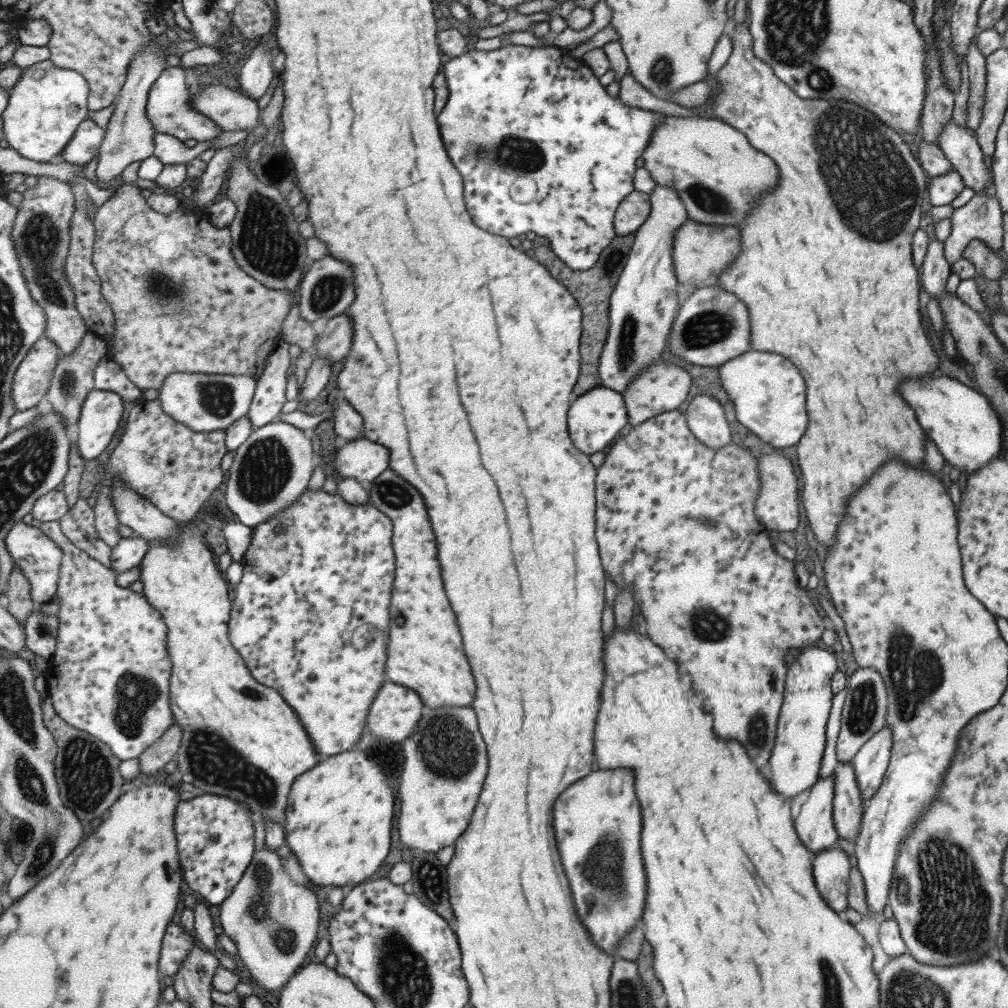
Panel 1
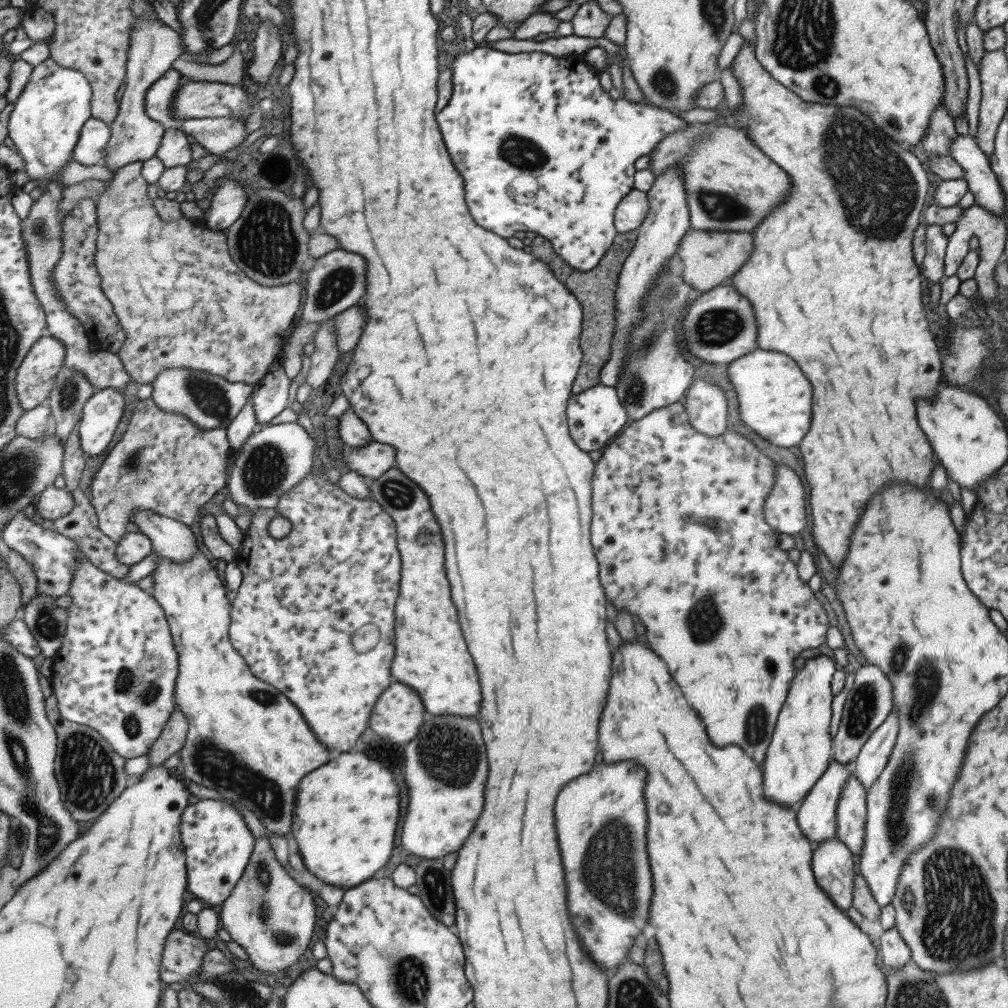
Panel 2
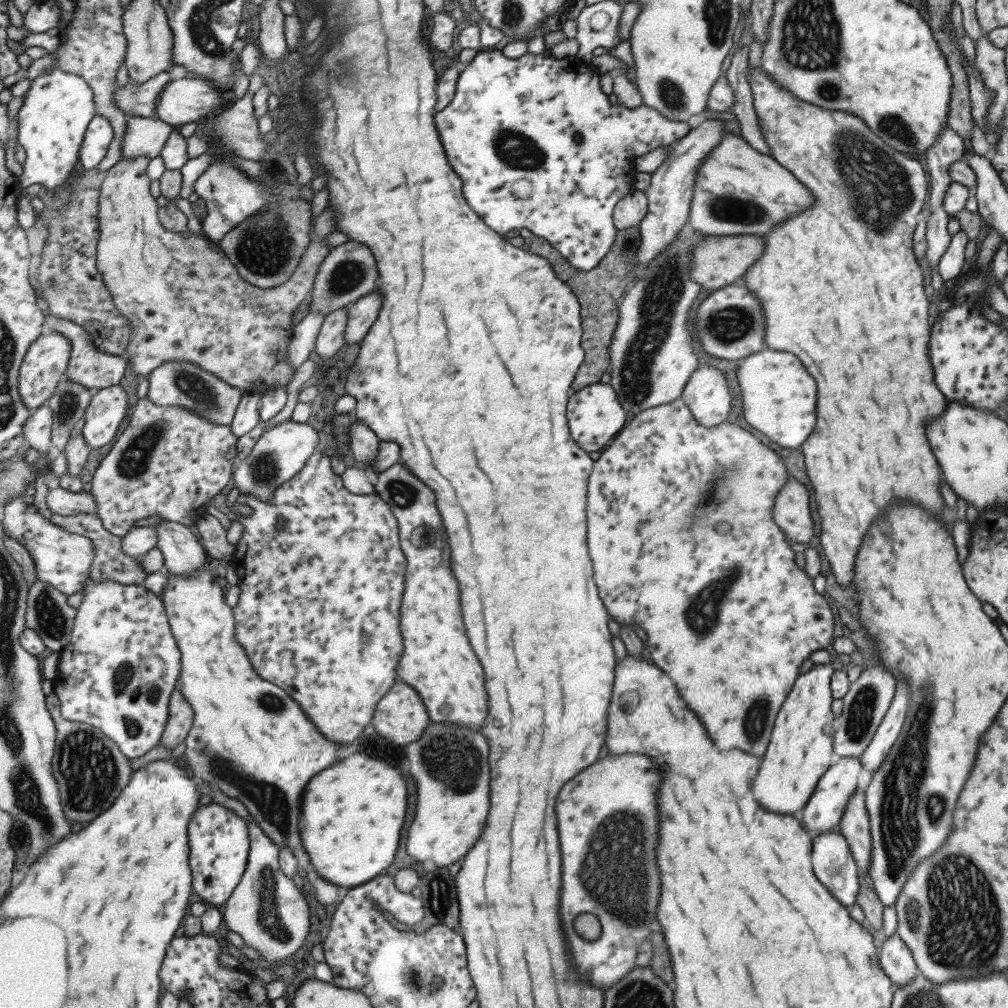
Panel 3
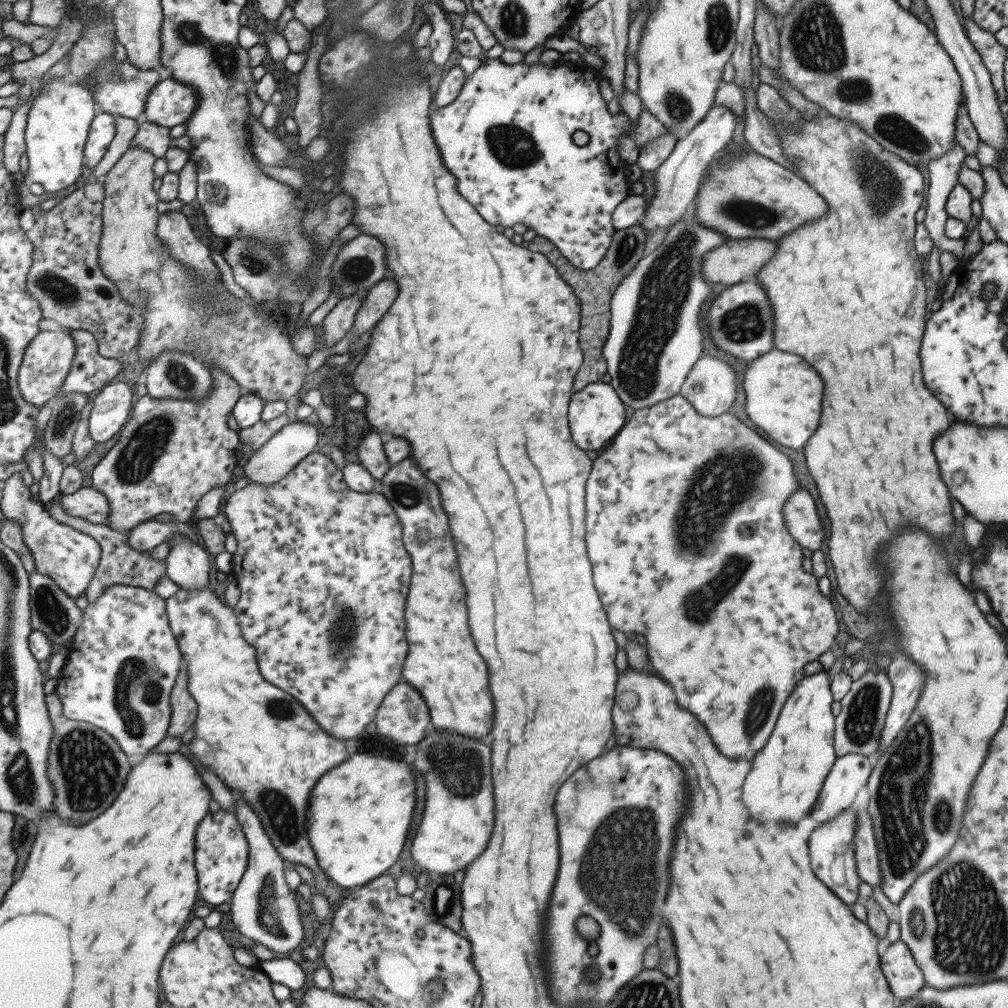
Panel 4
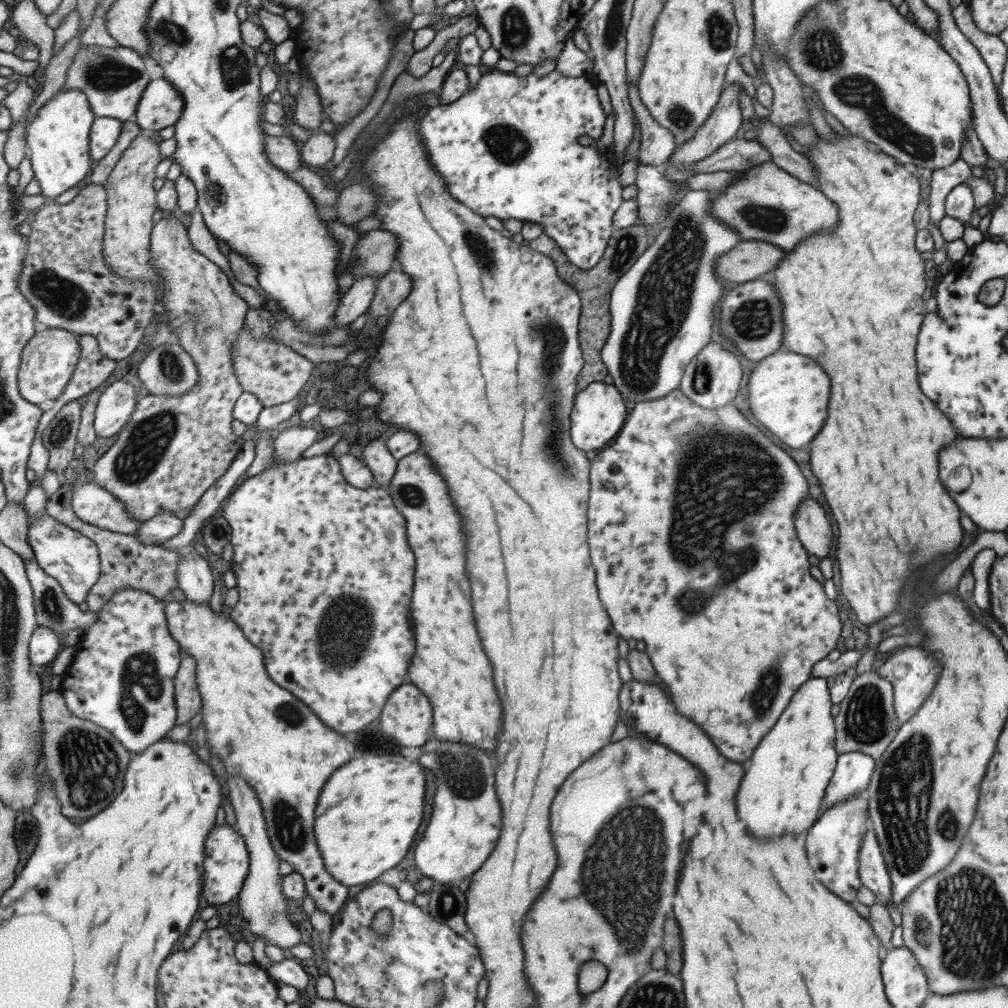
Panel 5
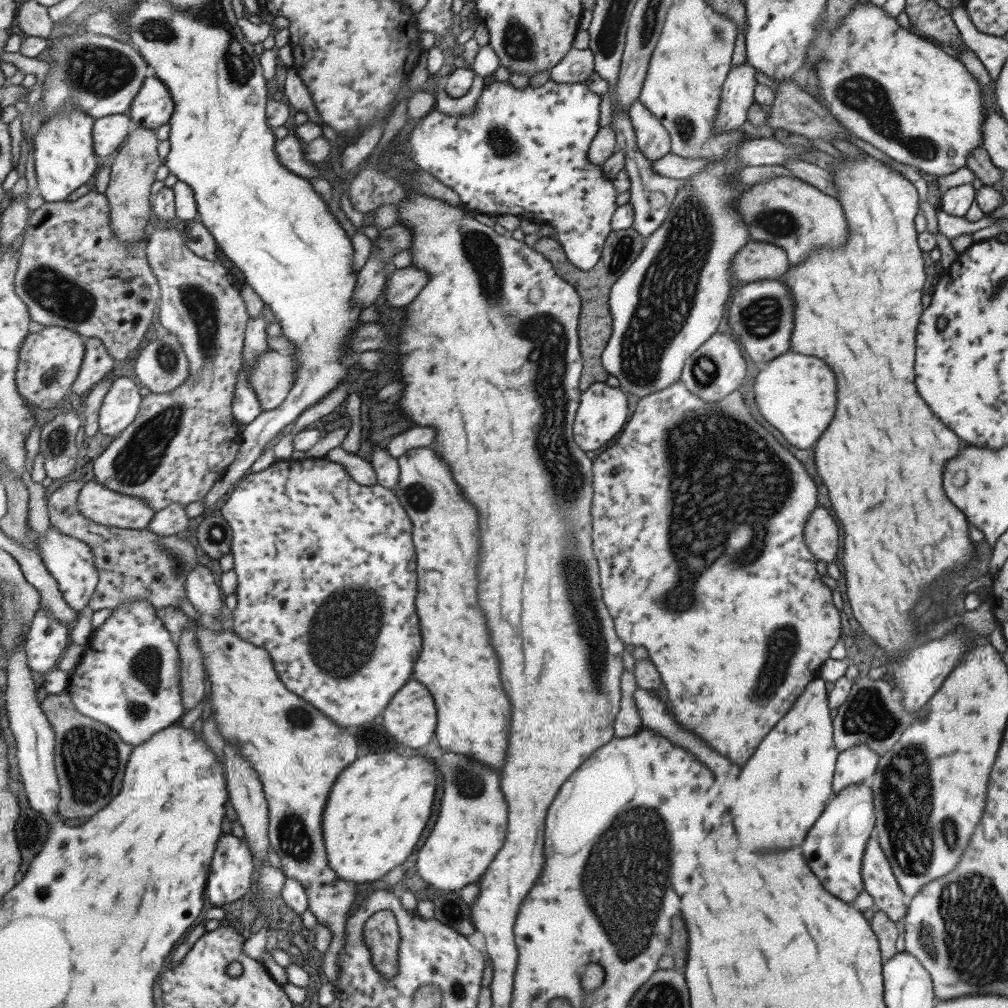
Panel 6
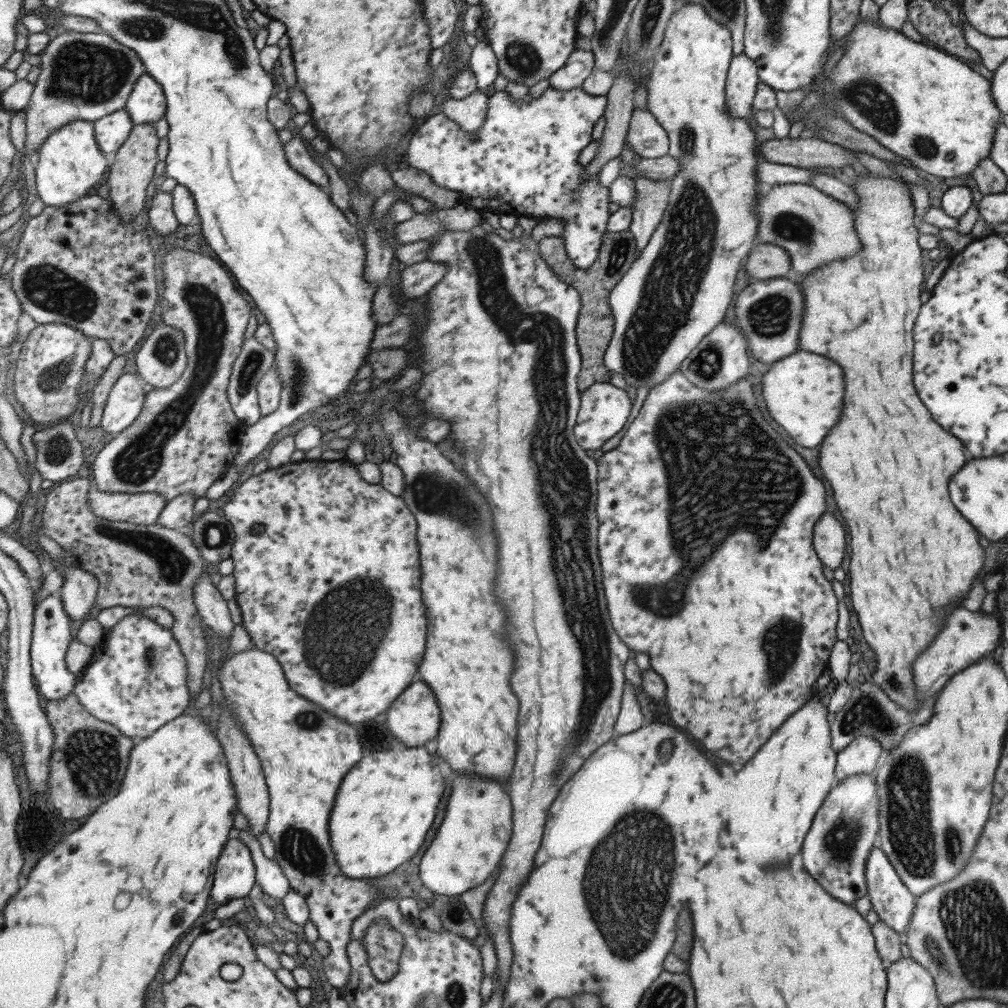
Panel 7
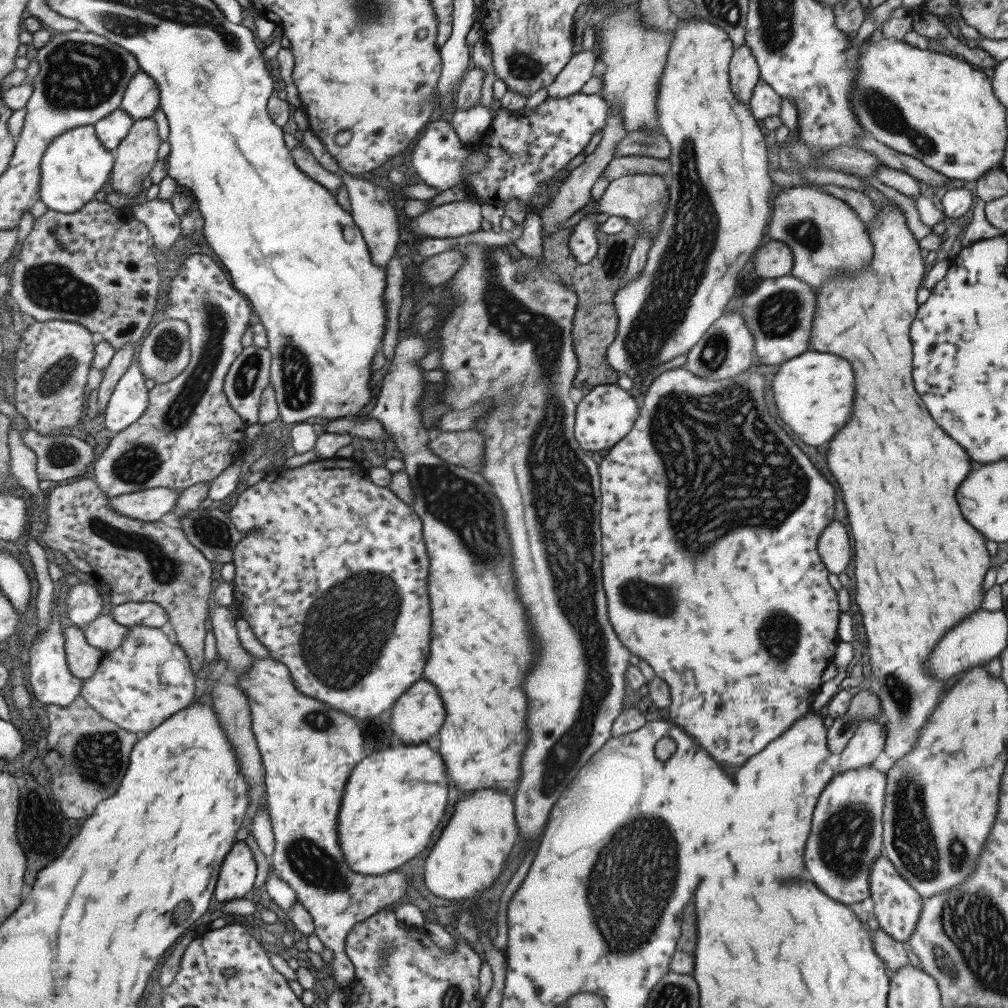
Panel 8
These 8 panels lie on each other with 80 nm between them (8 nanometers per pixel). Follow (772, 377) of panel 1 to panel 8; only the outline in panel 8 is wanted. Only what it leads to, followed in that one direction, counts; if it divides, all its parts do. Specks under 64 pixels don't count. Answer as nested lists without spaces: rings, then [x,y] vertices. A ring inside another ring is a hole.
[[[807,351],[778,364],[771,380],[771,398],[777,416],[805,444],[819,446],[849,420],[853,402],[853,372],[851,366],[837,355]]]

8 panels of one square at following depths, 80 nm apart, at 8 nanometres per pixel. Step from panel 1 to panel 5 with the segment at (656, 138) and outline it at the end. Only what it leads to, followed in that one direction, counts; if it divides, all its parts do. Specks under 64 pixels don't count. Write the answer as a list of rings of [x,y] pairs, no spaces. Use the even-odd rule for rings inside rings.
[[[771,161],[748,166],[738,171],[740,177],[721,190],[716,190],[708,202],[708,212],[719,222],[731,227],[741,241],[761,241],[777,246],[789,254],[799,242],[813,234],[829,234],[837,226],[837,207],[815,186],[801,182]]]

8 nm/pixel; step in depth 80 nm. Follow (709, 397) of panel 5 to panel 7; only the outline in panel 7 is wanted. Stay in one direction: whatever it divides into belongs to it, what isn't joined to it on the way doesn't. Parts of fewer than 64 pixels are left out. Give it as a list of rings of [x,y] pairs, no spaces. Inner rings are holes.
[[[720,322],[709,334],[701,339],[697,347],[680,362],[678,372],[699,389],[719,390],[727,388],[746,376],[749,370],[749,348],[736,326]]]

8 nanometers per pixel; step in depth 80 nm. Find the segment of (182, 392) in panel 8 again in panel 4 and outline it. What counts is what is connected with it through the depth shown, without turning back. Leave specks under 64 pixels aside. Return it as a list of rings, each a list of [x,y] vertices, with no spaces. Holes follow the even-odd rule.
[[[131,146],[124,157],[108,172],[104,182],[104,234],[100,245],[100,265],[106,276],[117,285],[122,297],[134,306],[145,308],[145,328],[140,336],[138,354],[147,365],[159,359],[165,351],[181,351],[205,362],[216,380],[216,386],[203,400],[159,401],[148,394],[138,398],[128,425],[118,441],[95,466],[92,486],[110,502],[108,524],[116,531],[130,532],[153,516],[172,514],[177,522],[194,520],[198,504],[213,488],[229,484],[236,478],[241,459],[239,430],[229,428],[228,418],[241,395],[257,394],[265,401],[291,400],[307,386],[307,358],[295,351],[285,324],[283,308],[291,302],[301,302],[307,286],[295,282],[281,289],[273,301],[257,301],[259,307],[223,290],[221,272],[211,260],[211,250],[199,242],[190,220],[181,211],[159,215],[159,192],[153,190],[157,177],[154,171],[156,154],[142,146]]]

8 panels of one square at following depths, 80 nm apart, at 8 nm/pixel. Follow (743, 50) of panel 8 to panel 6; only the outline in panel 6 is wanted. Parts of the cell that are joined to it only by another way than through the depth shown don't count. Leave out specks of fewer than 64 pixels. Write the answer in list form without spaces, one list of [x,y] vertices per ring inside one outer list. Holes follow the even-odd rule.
[[[733,64],[720,90],[719,104],[713,119],[712,130],[736,130],[745,122],[746,112],[754,100],[755,72],[751,65]]]

